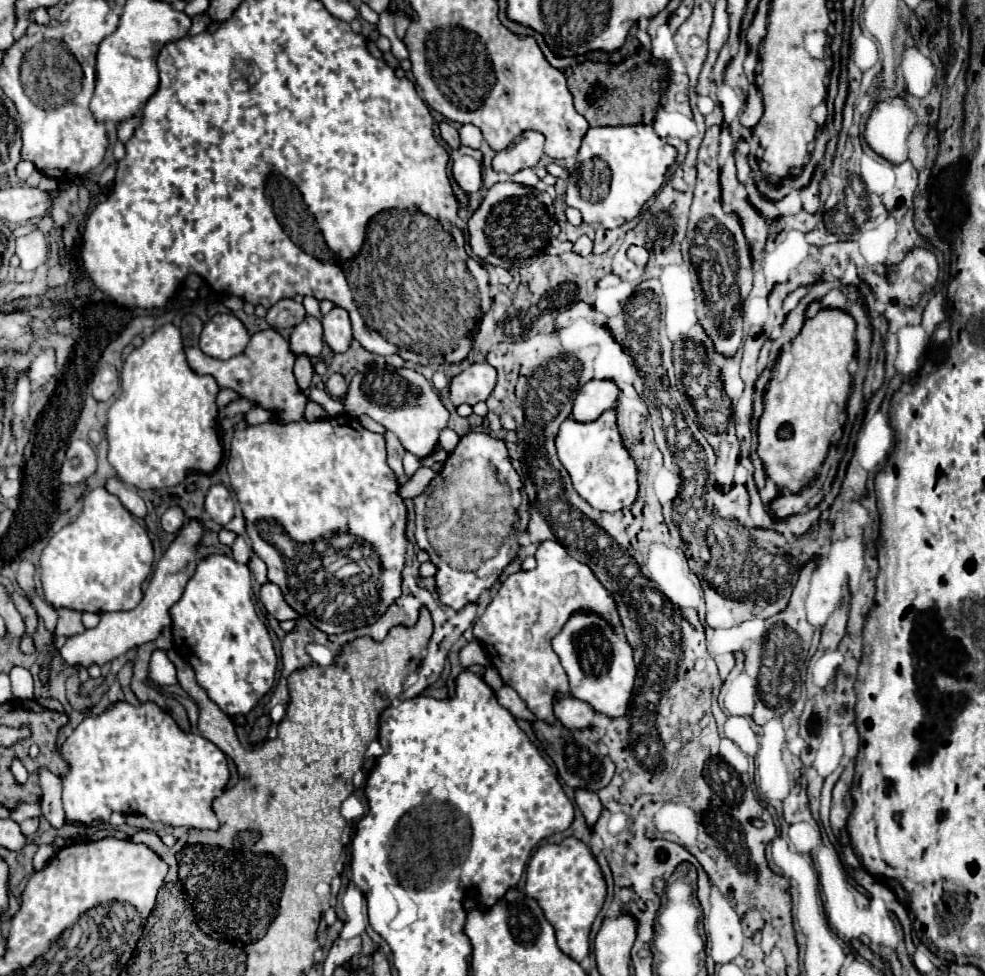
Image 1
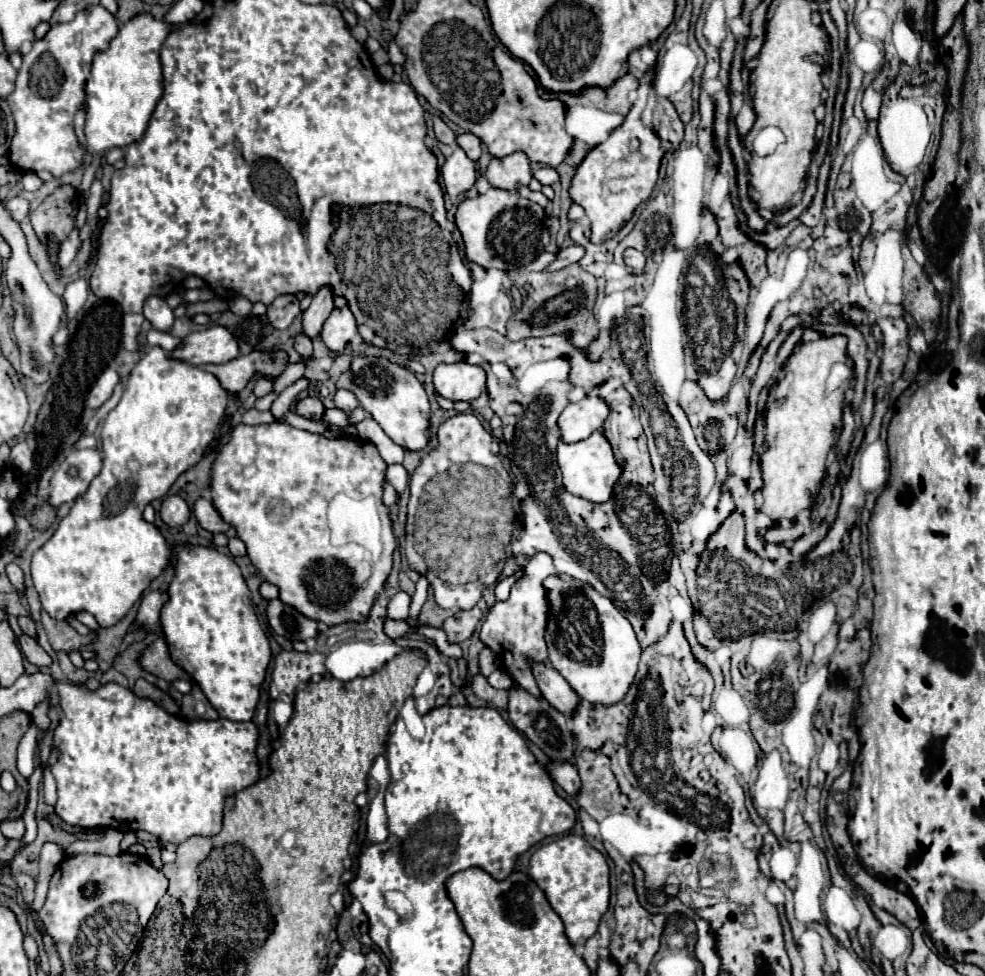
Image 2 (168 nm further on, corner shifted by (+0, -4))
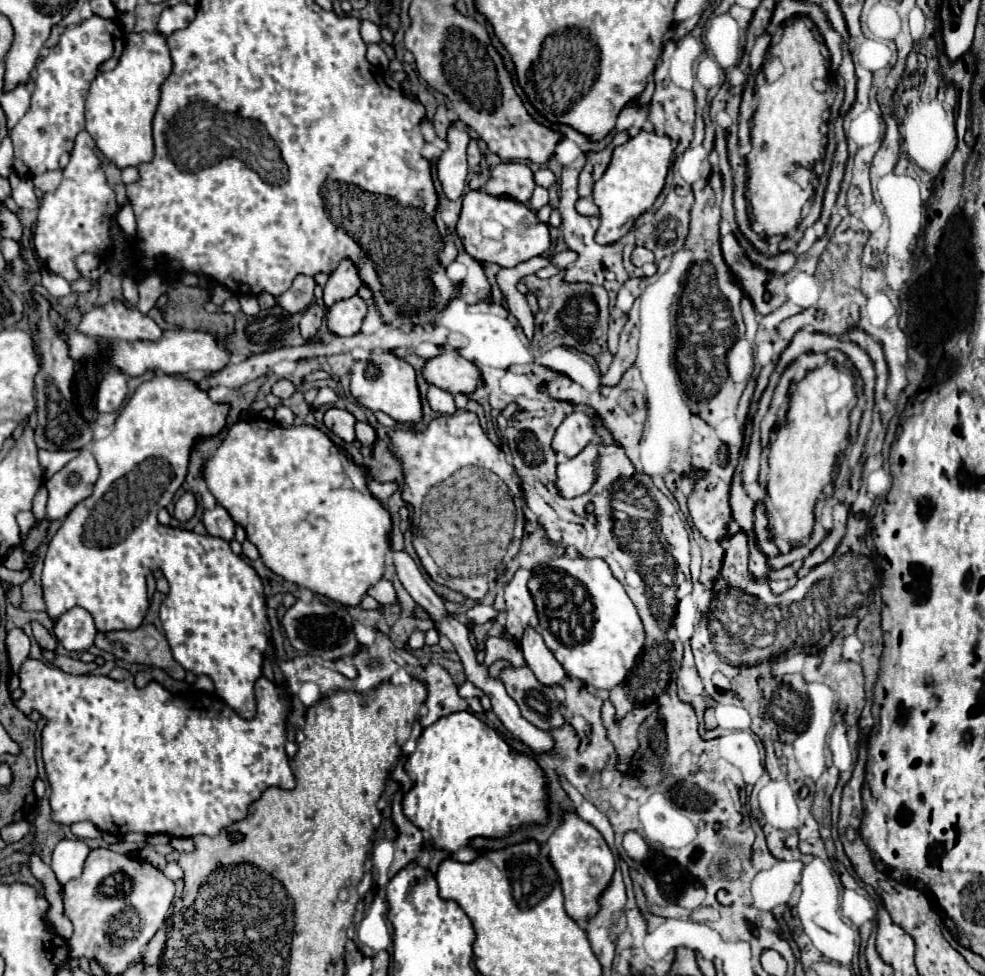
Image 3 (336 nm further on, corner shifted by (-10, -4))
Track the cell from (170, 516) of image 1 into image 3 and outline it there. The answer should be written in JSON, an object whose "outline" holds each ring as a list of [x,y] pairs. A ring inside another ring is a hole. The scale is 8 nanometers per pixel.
{"outline":[[[183,494],[177,502],[175,502],[175,518],[179,520],[179,522],[187,522],[187,520],[191,520],[193,518],[193,514],[195,514],[195,496],[193,494]]]}

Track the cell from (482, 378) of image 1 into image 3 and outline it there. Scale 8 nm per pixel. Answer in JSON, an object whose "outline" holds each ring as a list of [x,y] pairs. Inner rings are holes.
{"outline":[[[447,348],[445,354],[427,360],[423,368],[427,382],[451,392],[451,394],[473,394],[483,384],[481,370],[459,356],[457,350]]]}

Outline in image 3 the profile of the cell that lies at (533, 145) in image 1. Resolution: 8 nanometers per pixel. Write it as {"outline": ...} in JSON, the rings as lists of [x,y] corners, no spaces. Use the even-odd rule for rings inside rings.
{"outline":[[[501,162],[491,170],[491,178],[485,184],[485,192],[493,196],[511,196],[519,202],[527,202],[533,194],[533,172],[523,162]]]}

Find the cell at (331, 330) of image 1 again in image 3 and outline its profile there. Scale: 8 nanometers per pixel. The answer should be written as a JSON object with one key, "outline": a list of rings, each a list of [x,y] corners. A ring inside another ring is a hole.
{"outline":[[[351,296],[333,304],[333,308],[325,314],[327,326],[337,336],[355,336],[361,330],[363,318],[367,314],[367,304],[359,296]]]}

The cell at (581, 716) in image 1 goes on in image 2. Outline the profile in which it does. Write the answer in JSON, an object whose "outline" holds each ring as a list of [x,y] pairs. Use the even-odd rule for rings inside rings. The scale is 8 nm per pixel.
{"outline":[[[531,662],[531,672],[537,680],[541,694],[545,696],[545,700],[549,700],[549,704],[553,704],[553,708],[565,714],[575,712],[579,704],[579,696],[571,690],[567,680],[553,666],[543,662]]]}

